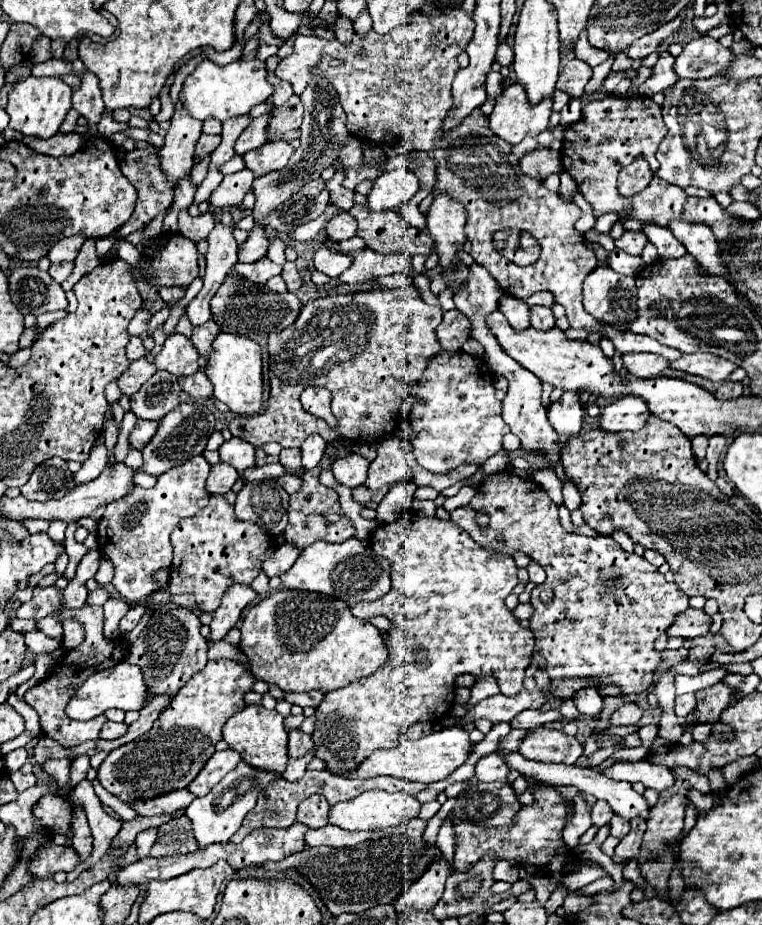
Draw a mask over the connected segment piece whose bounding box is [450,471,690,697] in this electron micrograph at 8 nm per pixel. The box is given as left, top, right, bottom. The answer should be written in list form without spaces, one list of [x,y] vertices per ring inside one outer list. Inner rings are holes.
[[[502,471],[484,477],[482,485],[476,491],[476,497],[456,511],[452,511],[452,521],[460,525],[478,545],[494,551],[514,553],[516,549],[524,551],[530,559],[538,561],[546,571],[546,581],[532,589],[530,605],[534,615],[530,617],[530,627],[536,637],[532,663],[536,663],[552,681],[558,679],[594,679],[600,685],[616,685],[620,695],[642,693],[654,683],[654,671],[662,661],[662,653],[654,649],[654,641],[658,635],[666,633],[674,623],[678,613],[690,607],[690,597],[678,589],[676,583],[668,583],[664,575],[648,563],[644,557],[636,553],[624,551],[612,537],[596,535],[584,537],[576,533],[566,533],[558,519],[556,503],[542,491],[542,487],[534,481],[526,481],[512,471]],[[484,511],[490,515],[490,525],[478,527],[474,523],[474,513]],[[544,589],[554,591],[554,599],[550,605],[542,605],[538,595]]]

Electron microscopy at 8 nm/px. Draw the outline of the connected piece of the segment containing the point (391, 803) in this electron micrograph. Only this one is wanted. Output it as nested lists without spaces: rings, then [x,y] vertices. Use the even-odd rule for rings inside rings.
[[[374,789],[374,791],[364,791],[362,795],[354,797],[350,801],[342,801],[342,803],[334,805],[330,809],[328,823],[338,825],[346,831],[378,831],[378,829],[408,823],[410,819],[418,817],[418,809],[420,809],[420,803],[414,795],[408,795],[404,791],[388,793],[388,791],[382,791],[382,789]]]

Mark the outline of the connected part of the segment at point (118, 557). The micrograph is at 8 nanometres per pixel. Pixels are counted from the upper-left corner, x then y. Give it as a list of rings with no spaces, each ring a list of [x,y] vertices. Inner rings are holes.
[[[196,455],[184,465],[168,469],[162,477],[158,477],[156,487],[134,487],[130,495],[112,501],[106,507],[98,523],[98,547],[104,557],[112,559],[116,569],[112,583],[128,601],[136,601],[158,589],[152,581],[152,573],[172,565],[172,531],[184,517],[196,515],[210,501],[210,493],[206,491],[208,473],[210,463],[204,455]]]

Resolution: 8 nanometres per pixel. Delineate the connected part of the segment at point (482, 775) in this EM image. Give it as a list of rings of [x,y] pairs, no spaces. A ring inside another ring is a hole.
[[[498,753],[484,755],[476,763],[478,781],[500,781],[500,783],[504,783],[508,777],[508,771],[510,769],[506,769],[506,763],[498,757]]]

